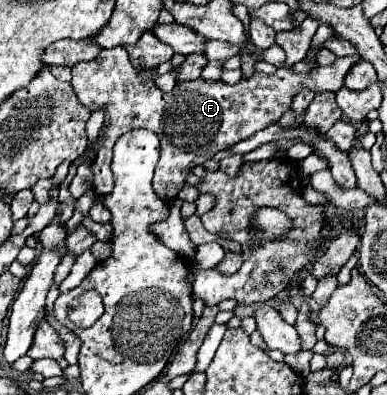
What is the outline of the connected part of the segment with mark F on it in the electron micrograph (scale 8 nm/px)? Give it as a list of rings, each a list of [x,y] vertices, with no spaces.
[[[112,47],[112,49],[102,49],[100,55],[92,61],[86,63],[78,63],[72,67],[72,87],[74,93],[78,95],[80,103],[86,105],[88,109],[98,109],[98,107],[106,107],[106,121],[110,123],[106,129],[106,139],[104,145],[100,147],[100,153],[94,157],[92,161],[92,171],[94,171],[94,191],[98,195],[110,193],[114,187],[114,177],[110,171],[110,163],[112,163],[112,147],[116,143],[116,139],[120,137],[120,133],[126,133],[130,129],[150,129],[154,133],[158,133],[160,137],[160,161],[154,173],[154,191],[164,199],[164,201],[172,201],[178,191],[184,187],[184,179],[186,173],[196,167],[206,163],[216,151],[228,149],[234,143],[258,133],[260,129],[268,127],[272,121],[278,121],[280,115],[284,111],[290,109],[292,97],[302,89],[302,87],[310,87],[312,91],[338,91],[344,85],[344,75],[348,73],[348,69],[358,61],[360,57],[338,57],[336,63],[328,65],[328,67],[318,67],[310,73],[292,73],[290,69],[278,69],[272,75],[264,75],[264,73],[256,73],[256,77],[248,77],[242,79],[236,85],[226,85],[222,81],[204,81],[204,79],[196,79],[196,81],[184,81],[178,83],[174,89],[178,89],[176,93],[162,93],[156,85],[154,85],[154,71],[140,71],[136,67],[132,67],[128,53],[124,47]]]

